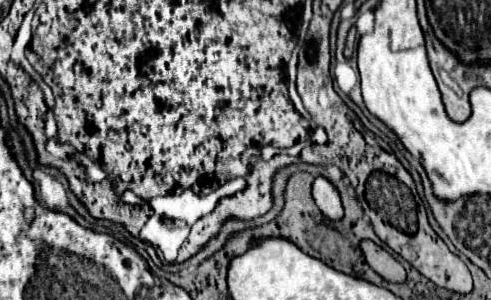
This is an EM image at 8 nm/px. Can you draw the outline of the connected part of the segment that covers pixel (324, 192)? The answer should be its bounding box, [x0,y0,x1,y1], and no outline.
[313,177,343,221]

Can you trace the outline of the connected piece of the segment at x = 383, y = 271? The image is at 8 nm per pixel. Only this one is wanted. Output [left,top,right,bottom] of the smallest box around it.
[361,241,407,283]

